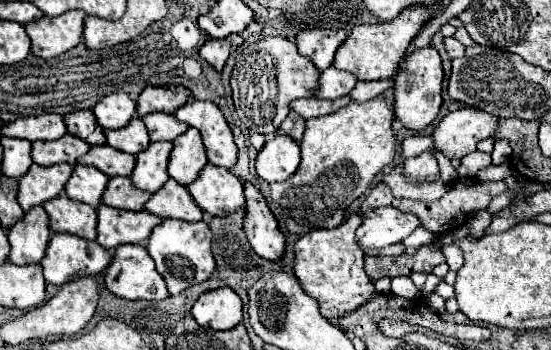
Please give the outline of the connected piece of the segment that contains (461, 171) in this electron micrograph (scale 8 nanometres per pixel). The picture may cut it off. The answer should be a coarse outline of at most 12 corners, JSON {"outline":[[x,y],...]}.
{"outline":[[480,150],[462,158],[458,176],[476,176],[490,166],[490,154]]}

